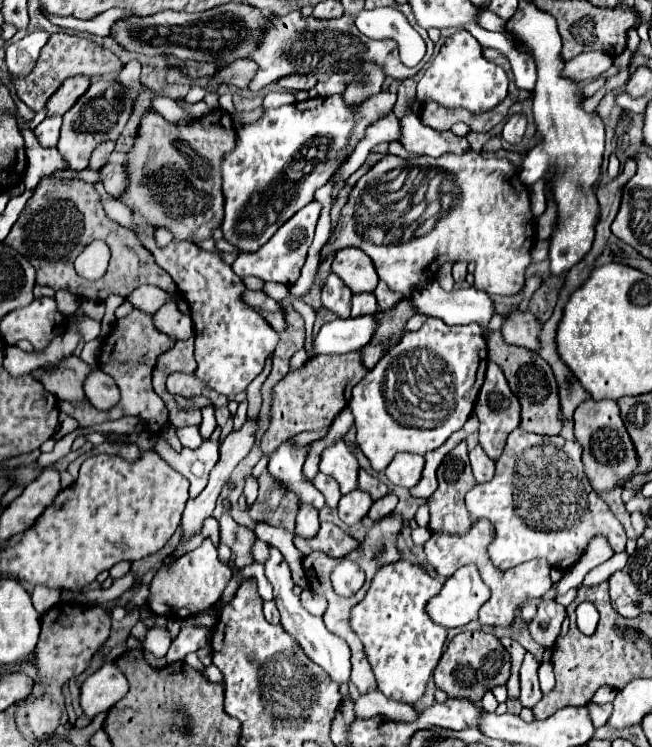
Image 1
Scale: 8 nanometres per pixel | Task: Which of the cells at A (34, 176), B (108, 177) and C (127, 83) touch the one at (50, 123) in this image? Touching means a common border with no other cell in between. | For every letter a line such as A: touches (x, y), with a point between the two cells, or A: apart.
A: touches (39, 141)
B: apart
C: touches (59, 131)

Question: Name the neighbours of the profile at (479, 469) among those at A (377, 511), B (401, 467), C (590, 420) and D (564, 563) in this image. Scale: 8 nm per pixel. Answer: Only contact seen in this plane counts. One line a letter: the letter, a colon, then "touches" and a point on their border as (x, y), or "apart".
A: apart
B: apart
C: apart
D: touches (492, 478)

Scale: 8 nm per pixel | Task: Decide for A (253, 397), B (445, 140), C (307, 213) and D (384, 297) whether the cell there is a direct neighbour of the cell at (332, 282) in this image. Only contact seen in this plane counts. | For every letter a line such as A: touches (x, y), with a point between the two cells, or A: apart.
A: apart
B: apart
C: apart
D: apart

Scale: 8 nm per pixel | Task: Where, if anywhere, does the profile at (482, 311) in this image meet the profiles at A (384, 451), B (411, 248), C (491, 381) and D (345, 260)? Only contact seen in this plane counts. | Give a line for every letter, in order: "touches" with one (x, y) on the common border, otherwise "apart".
A: touches (461, 324)
B: touches (420, 284)
C: apart
D: apart

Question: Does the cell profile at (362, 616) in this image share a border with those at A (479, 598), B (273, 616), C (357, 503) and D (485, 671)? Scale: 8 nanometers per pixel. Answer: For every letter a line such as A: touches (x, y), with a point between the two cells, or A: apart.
A: touches (427, 613)
B: apart
C: apart
D: touches (437, 663)

